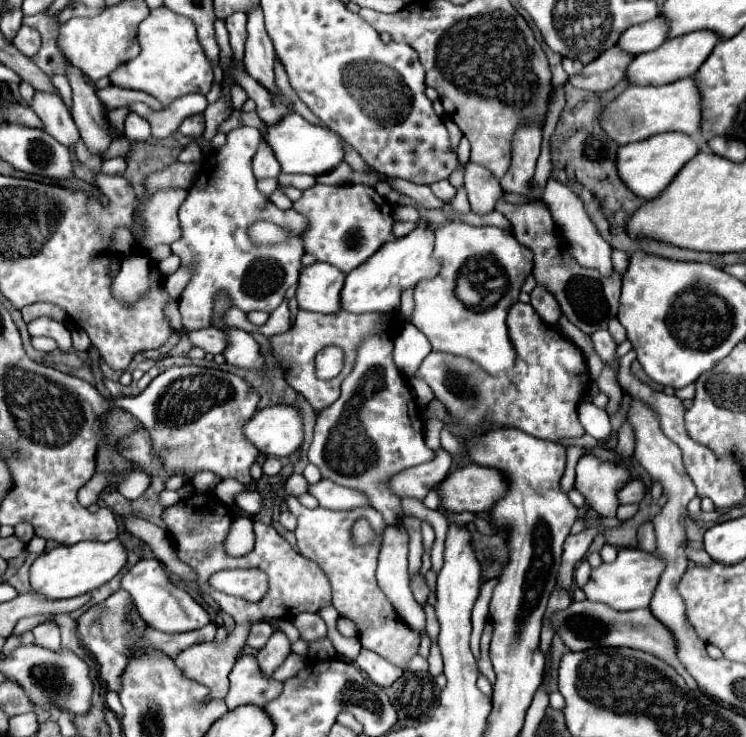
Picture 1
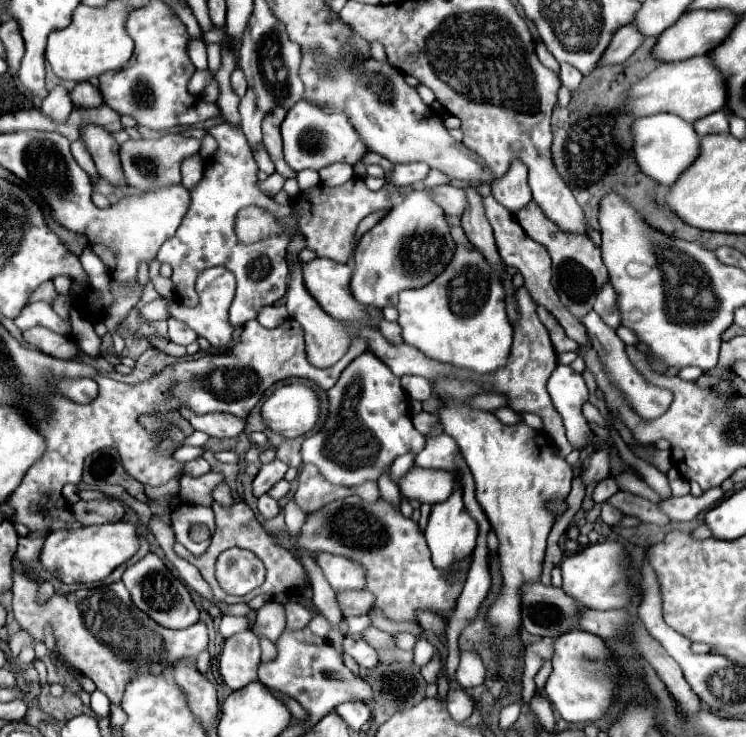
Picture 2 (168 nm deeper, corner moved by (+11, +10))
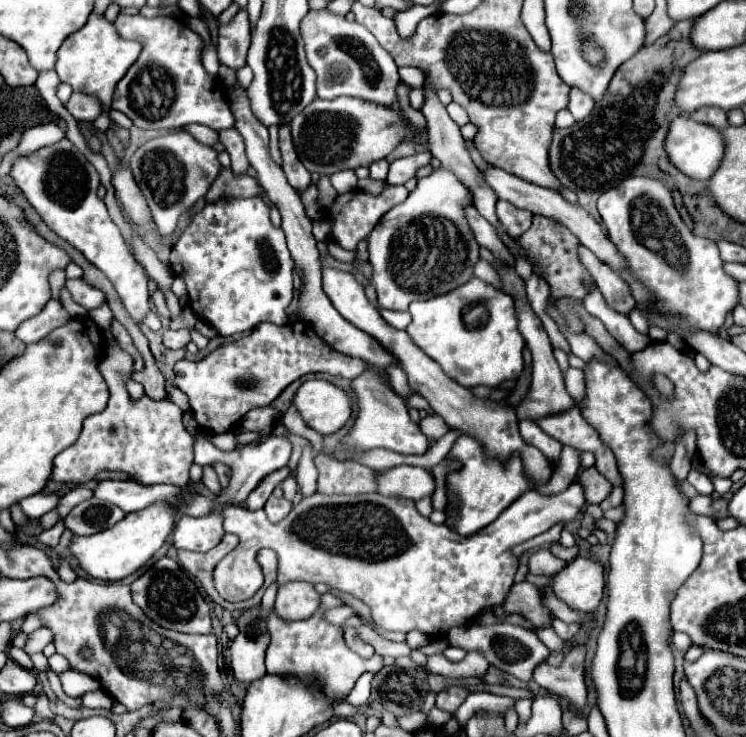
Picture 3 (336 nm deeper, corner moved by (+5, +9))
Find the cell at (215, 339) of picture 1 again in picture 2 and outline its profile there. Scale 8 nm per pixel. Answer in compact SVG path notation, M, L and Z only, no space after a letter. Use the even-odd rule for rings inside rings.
M168 319L168 335L170 335L168 339L178 345L190 345L198 337L192 329L188 329L188 325L184 325L182 321L176 321L176 319Z

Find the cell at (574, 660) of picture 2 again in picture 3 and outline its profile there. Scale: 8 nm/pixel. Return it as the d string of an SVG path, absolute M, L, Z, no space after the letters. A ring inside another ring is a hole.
M574 644L558 668L548 664L538 664L534 670L534 680L546 688L550 694L566 698L574 710L582 710L588 704L588 690L584 684L584 658L586 644Z

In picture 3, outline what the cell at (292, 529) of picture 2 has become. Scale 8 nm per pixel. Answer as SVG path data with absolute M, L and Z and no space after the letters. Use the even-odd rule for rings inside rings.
M306 448L302 452L302 458L300 458L300 464L298 464L298 470L296 470L296 478L298 478L298 484L300 484L302 498L308 498L310 494L316 492L318 472L316 472L312 460L314 460L314 452L312 452L312 448Z

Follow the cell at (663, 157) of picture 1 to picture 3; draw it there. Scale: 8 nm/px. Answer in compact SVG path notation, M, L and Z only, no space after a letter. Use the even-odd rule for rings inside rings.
M678 116L668 126L664 150L670 164L682 170L682 174L692 180L708 180L710 174L718 168L718 162L722 160L722 134L720 130L714 130L714 126L698 124L688 116Z

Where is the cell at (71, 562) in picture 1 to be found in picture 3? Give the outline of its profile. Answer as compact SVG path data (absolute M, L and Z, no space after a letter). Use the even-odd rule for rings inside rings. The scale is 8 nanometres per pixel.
M148 506L142 512L126 514L118 524L114 524L110 530L102 530L100 534L72 536L68 550L90 578L104 582L122 580L144 566L152 558L152 554L166 542L168 534L174 528L174 520L174 510L166 510L166 506Z

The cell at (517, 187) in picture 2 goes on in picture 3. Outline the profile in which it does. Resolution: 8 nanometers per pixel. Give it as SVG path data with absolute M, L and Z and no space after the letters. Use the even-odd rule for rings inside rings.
M498 200L496 208L498 208L498 218L504 224L504 230L510 236L518 238L530 228L530 222L532 222L532 216L534 216L530 210L520 210L506 200Z

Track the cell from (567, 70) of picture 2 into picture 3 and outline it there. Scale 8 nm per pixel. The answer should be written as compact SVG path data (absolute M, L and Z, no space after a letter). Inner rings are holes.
M576 86L570 88L570 102L568 102L568 110L572 112L572 116L576 120L586 118L594 108L594 98L590 98L590 94L578 90Z

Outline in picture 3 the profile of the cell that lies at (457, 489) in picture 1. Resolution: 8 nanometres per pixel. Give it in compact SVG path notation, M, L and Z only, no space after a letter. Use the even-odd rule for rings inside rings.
M396 466L386 472L378 472L378 494L420 500L432 496L434 490L436 490L434 474L426 468Z

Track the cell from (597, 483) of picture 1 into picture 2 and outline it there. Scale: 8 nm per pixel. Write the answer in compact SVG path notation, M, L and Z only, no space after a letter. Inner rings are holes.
M558 365L548 381L548 393L556 411L562 415L568 441L574 449L582 449L584 437L590 431L582 415L582 407L588 401L588 389L582 375L574 373L568 365Z

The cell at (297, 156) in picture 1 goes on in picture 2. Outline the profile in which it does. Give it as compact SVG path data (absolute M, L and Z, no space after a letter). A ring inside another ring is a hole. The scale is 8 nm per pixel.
M306 99L298 101L288 111L280 129L284 139L284 157L294 171L302 171L302 169L320 171L322 167L328 167L332 163L356 165L368 153L364 141L360 141L360 135L356 133L356 129L352 129L348 115L328 113L320 109L316 103L310 103Z

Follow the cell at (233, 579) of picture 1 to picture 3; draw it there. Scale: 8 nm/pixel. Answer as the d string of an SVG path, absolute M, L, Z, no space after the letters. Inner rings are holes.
M104 480L96 486L94 496L114 502L126 514L156 502L170 504L178 516L222 514L224 530L240 538L240 544L214 570L216 590L228 602L248 600L260 590L264 574L256 552L270 548L280 560L280 586L298 580L310 584L326 582L368 604L378 626L394 632L420 630L428 636L444 636L452 626L470 624L484 606L502 604L516 574L516 558L510 554L510 548L548 532L556 524L566 526L586 504L580 480L572 482L564 492L550 496L528 490L490 526L470 538L462 538L444 524L432 524L416 510L414 502L380 494L326 496L316 492L310 498L302 498L278 524L272 524L264 510L248 510L234 504L218 506L208 496L188 494L172 484L142 486L134 480Z

